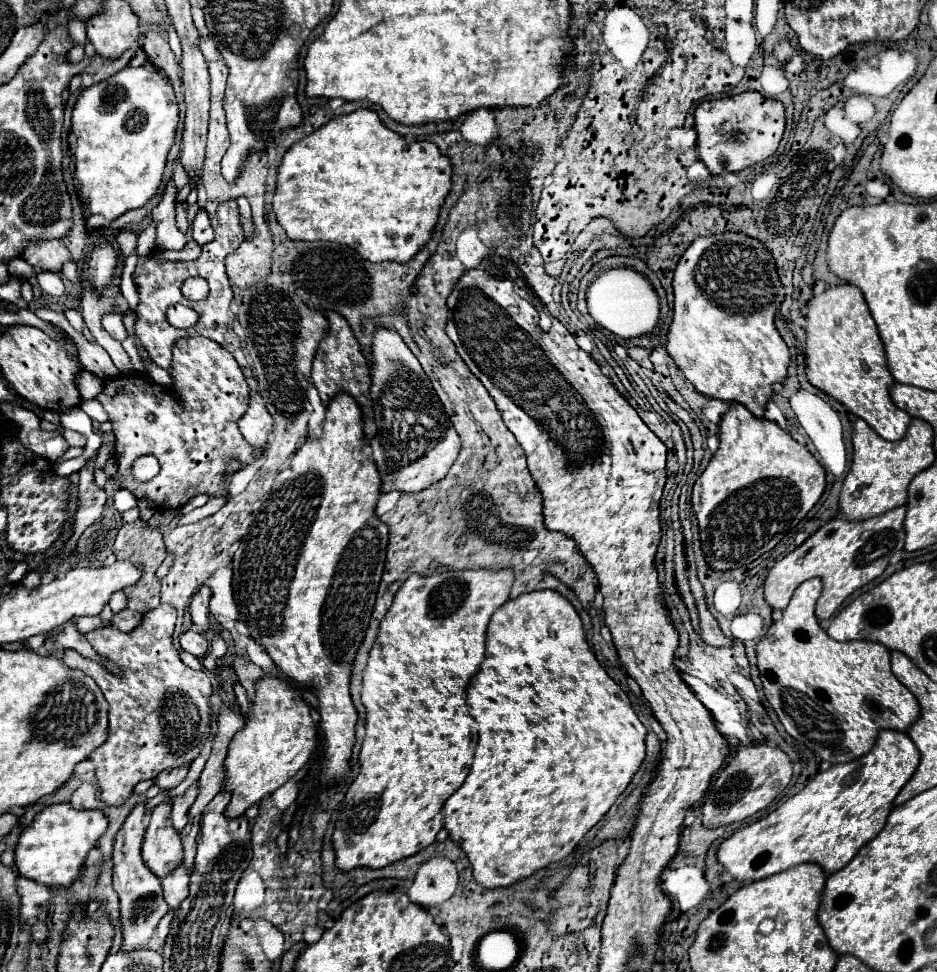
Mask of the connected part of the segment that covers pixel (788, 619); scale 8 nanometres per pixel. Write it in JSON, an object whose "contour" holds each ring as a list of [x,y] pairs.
{"contour":[[[818,578],[802,582],[786,610],[782,620],[774,622],[766,636],[756,644],[758,670],[764,684],[764,694],[776,710],[786,732],[806,744],[824,762],[840,764],[852,762],[870,752],[880,730],[906,732],[920,716],[920,706],[914,694],[902,686],[890,670],[890,652],[882,644],[872,642],[836,642],[818,624],[814,616],[814,604],[822,592]]]}

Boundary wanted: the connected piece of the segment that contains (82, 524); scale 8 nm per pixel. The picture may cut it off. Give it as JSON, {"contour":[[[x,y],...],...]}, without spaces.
{"contour":[[[90,460],[82,470],[80,470],[80,482],[78,482],[78,496],[80,496],[80,508],[75,513],[71,522],[74,533],[72,540],[65,544],[63,556],[68,555],[71,551],[75,550],[76,544],[82,532],[92,524],[102,514],[107,501],[107,494],[104,488],[98,488],[94,482],[94,462]]]}

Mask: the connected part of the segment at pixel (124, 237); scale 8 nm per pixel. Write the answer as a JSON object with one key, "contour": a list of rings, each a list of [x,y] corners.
{"contour":[[[120,232],[118,234],[116,242],[118,242],[118,248],[120,248],[122,256],[128,256],[136,248],[136,240],[138,240],[136,232]]]}

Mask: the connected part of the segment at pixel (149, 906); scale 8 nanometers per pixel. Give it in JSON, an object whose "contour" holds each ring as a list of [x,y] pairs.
{"contour":[[[136,804],[132,808],[132,812],[128,814],[128,818],[124,820],[122,828],[118,830],[116,838],[114,838],[114,890],[120,896],[120,914],[122,914],[122,932],[124,932],[124,950],[136,950],[136,948],[144,948],[148,944],[148,940],[154,934],[154,928],[158,926],[160,918],[168,912],[168,904],[162,898],[162,888],[160,888],[160,880],[156,874],[152,874],[148,870],[148,866],[142,860],[142,840],[144,840],[144,804]]]}

